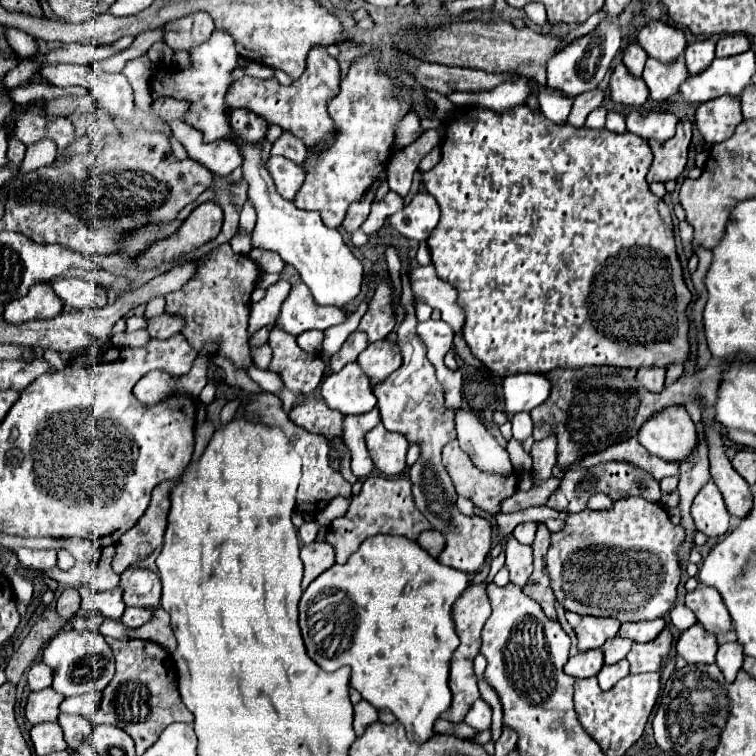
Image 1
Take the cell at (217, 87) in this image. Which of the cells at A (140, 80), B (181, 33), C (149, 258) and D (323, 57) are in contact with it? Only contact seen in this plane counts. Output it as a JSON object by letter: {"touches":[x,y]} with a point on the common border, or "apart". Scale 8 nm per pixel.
{"A":{"touches":[148,86]},"B":{"touches":[202,42]},"C":"apart","D":{"touches":[225,95]}}

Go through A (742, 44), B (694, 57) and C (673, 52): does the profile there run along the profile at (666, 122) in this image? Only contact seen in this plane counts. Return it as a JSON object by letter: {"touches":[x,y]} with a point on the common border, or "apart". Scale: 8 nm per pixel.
{"A":"apart","B":"apart","C":"apart"}

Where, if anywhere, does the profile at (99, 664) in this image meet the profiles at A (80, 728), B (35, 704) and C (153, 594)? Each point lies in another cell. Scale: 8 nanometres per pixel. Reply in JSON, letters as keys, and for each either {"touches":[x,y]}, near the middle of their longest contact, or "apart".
{"A":"apart","B":{"touches":[57,692]},"C":"apart"}

